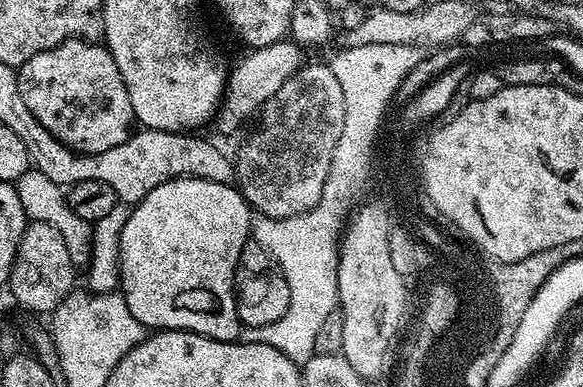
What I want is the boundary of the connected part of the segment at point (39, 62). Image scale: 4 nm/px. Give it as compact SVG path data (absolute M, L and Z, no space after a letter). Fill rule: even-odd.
M66 38L51 50L33 56L24 66L18 67L21 96L25 96L25 104L49 132L57 140L65 143L70 150L80 154L96 154L109 148L117 148L133 133L136 125L133 104L129 100L129 92L125 88L125 80L113 60L106 45L95 40L82 38Z

